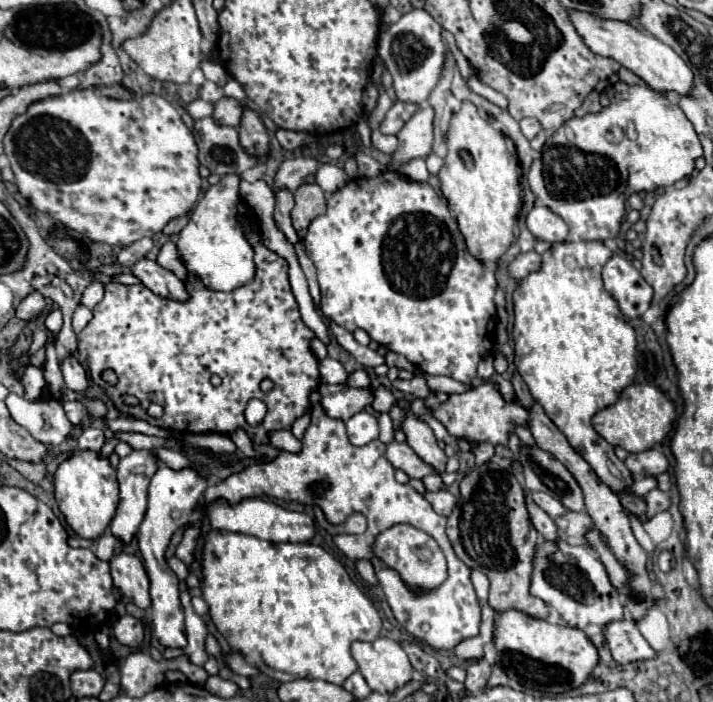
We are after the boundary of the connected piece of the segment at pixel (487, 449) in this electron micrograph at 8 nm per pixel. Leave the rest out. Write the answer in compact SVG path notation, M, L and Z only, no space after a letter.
M481 443L473 449L473 453L475 453L475 465L485 465L493 457L495 449L491 443Z

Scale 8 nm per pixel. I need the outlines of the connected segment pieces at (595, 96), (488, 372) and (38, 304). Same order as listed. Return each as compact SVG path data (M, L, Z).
M593 91L587 99L585 99L585 103L575 111L575 115L577 117L585 117L587 113L599 113L603 107L601 107L601 103L599 103L599 93L597 91Z
M487 355L482 358L477 368L477 376L482 380L489 379L495 373L493 356Z
M31 293L31 295L27 295L21 303L19 303L19 307L17 307L17 317L19 319L23 319L23 321L29 321L29 319L33 319L33 317L37 317L43 309L45 309L45 297L41 295L41 293Z

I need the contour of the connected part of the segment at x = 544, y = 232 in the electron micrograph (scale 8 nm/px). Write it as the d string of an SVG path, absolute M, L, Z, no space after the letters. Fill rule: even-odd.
M535 205L529 211L527 229L533 233L535 239L547 241L547 243L565 241L569 233L567 223L559 215L555 215L549 207L543 207L543 205Z

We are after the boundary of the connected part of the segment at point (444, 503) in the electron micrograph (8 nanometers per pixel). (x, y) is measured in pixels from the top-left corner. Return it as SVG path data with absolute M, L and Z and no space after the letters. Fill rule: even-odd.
M435 491L435 493L427 493L425 495L425 499L433 505L433 509L437 511L437 513L441 513L441 515L451 515L451 511L455 509L455 501L457 501L457 497L455 495L451 495L449 491Z

